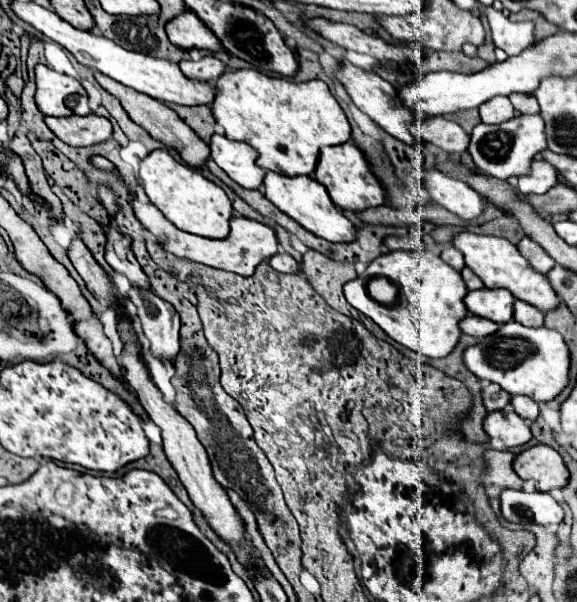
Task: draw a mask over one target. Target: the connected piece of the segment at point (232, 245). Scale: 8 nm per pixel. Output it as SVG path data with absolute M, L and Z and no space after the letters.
M134 197L132 205L134 205L134 211L138 213L138 219L142 221L142 225L150 233L166 237L166 241L162 245L164 245L166 251L174 253L176 257L186 257L190 261L196 261L196 263L202 263L202 265L208 265L208 267L216 267L216 269L224 269L224 271L230 271L230 273L236 273L236 275L242 275L242 277L250 277L254 273L254 269L258 267L258 263L262 263L264 259L270 259L272 255L278 253L276 233L270 227L266 227L258 221L240 217L240 215L234 215L234 221L230 221L230 235L226 239L212 241L212 239L206 239L206 237L198 237L198 235L178 231L178 227L174 227L170 221L166 221L166 217L146 199Z

